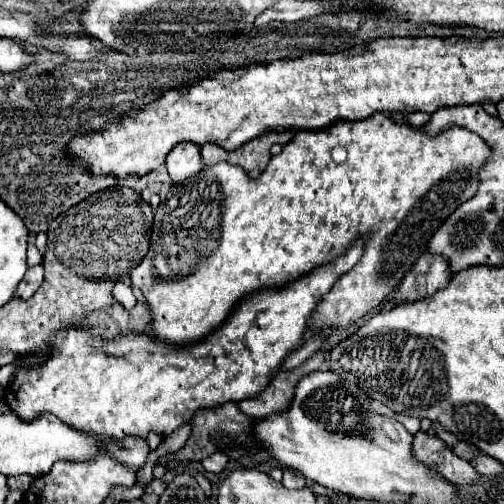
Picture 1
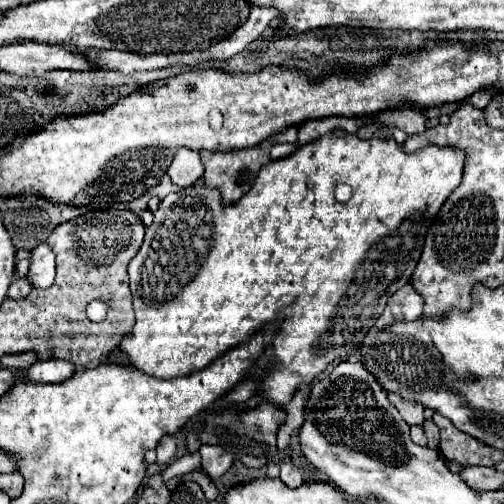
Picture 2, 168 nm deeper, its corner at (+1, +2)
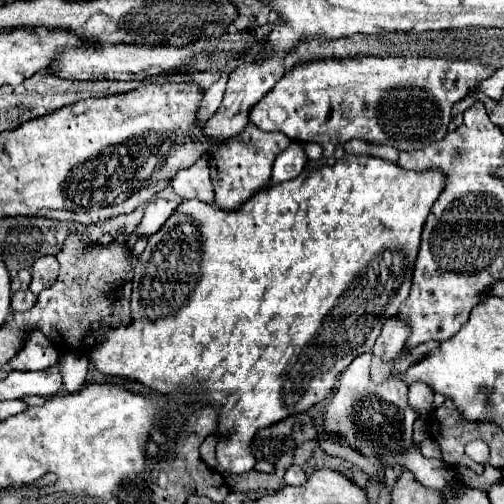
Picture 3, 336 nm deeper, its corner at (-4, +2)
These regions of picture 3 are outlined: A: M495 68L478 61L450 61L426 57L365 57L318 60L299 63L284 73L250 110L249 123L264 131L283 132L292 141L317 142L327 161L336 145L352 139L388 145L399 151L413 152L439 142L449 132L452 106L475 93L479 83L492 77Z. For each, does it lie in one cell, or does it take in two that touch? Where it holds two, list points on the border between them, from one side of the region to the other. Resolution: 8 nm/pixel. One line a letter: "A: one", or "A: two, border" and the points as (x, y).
A: one

